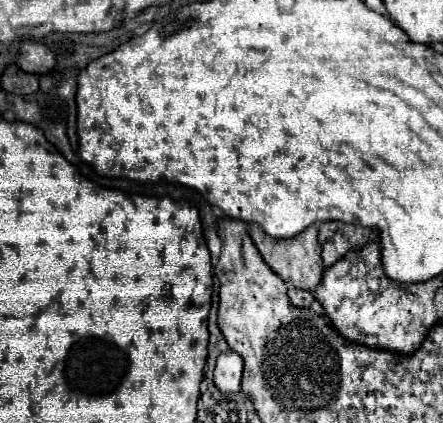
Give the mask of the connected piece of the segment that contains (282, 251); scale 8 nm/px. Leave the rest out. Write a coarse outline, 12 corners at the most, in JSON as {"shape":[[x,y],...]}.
{"shape":[[251,224],[267,266],[295,288],[315,290],[325,268],[317,226],[273,240]]}

